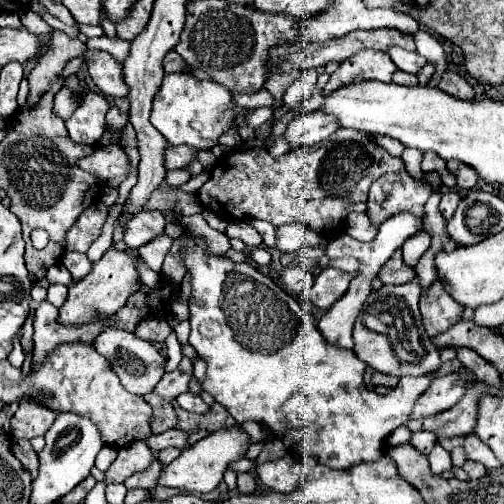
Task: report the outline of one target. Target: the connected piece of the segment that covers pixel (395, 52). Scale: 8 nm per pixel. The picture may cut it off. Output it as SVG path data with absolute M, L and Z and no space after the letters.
M388 48L388 56L394 60L394 64L410 74L418 74L422 66L426 66L426 58L420 56L418 52L408 52L404 48Z

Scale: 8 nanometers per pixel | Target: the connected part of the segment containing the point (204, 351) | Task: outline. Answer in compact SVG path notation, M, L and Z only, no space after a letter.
M166 210L164 216L166 222L178 224L182 236L186 236L180 254L192 286L192 294L188 298L188 320L192 332L188 342L206 362L202 388L234 416L236 424L242 426L252 420L266 426L276 438L282 440L289 453L295 453L294 456L318 460L334 470L350 470L360 462L378 460L386 448L386 438L410 420L416 398L424 394L434 376L404 376L388 394L370 392L362 380L366 364L358 360L352 350L328 344L316 328L312 316L298 304L296 298L286 294L268 276L260 274L252 264L238 264L230 258L210 254L206 250L206 242L182 226L182 214L178 210Z

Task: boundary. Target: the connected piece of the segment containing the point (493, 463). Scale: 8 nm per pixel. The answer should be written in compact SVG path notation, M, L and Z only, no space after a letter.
M476 434L466 436L466 440L464 440L464 450L466 450L466 456L468 456L470 460L484 464L488 470L498 470L498 468L502 468L500 460L494 456L494 452L492 452Z

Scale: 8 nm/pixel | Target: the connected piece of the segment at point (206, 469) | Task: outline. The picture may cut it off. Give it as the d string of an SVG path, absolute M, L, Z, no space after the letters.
M234 426L234 428L224 428L222 432L214 432L194 446L186 448L176 460L172 460L158 476L158 486L168 486L168 488L178 488L186 492L212 492L220 480L222 474L226 472L226 466L234 460L244 458L246 448L248 448L248 434Z

